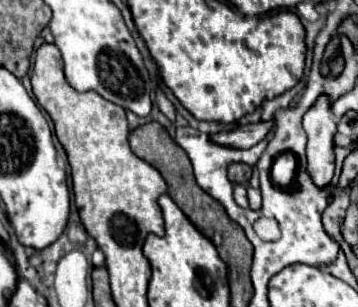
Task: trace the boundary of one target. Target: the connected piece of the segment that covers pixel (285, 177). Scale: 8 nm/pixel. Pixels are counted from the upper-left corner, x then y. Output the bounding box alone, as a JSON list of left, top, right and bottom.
[271,152,296,188]

